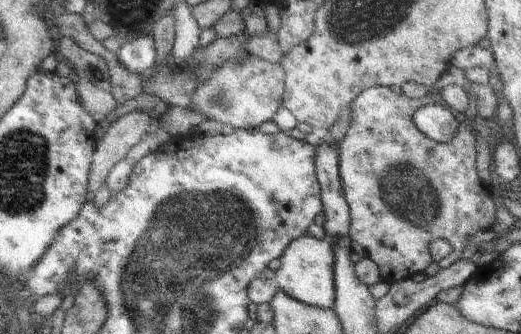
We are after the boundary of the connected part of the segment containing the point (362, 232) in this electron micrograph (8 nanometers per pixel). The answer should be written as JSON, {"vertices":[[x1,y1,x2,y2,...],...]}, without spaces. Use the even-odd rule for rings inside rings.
{"vertices":[[381,84,362,90,351,106,351,126,339,143,339,175,349,208,348,238,362,246,368,258,378,267,380,281,390,286,396,281,412,279,432,264,429,245,436,239,447,240,453,247,447,258,437,262,441,269,462,258,470,239,495,225,496,204,475,168,477,158,475,135,471,126,460,119,457,134,449,144,427,138,414,123,414,112,427,101,436,99,428,93,411,99]]}

